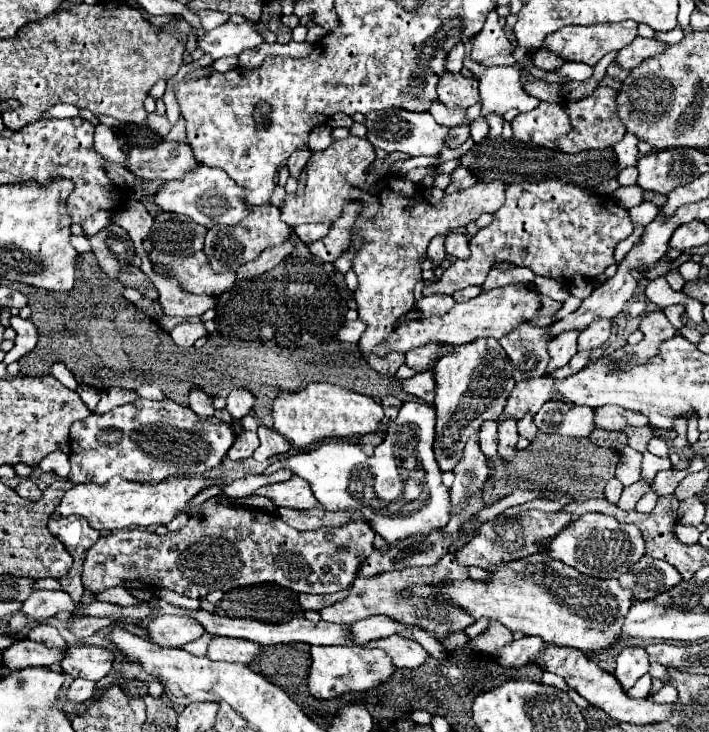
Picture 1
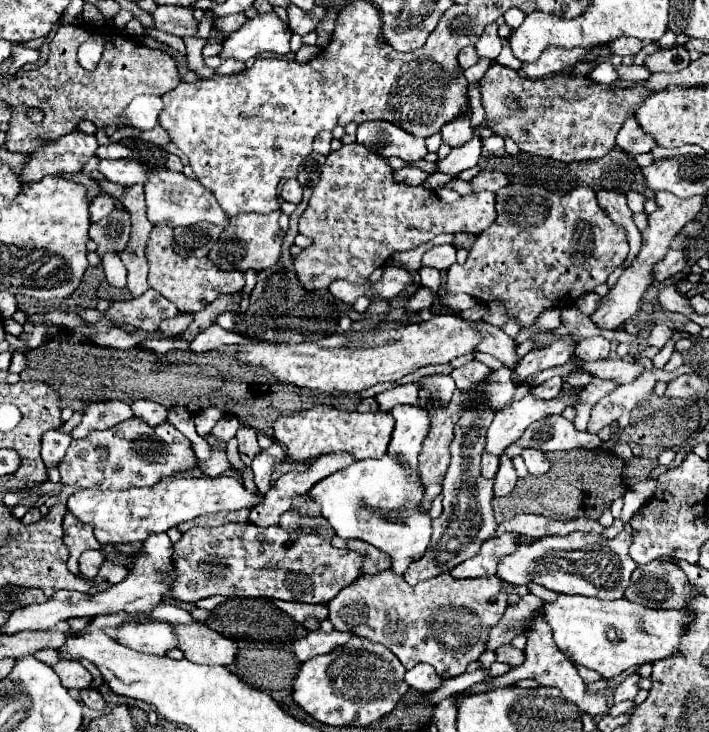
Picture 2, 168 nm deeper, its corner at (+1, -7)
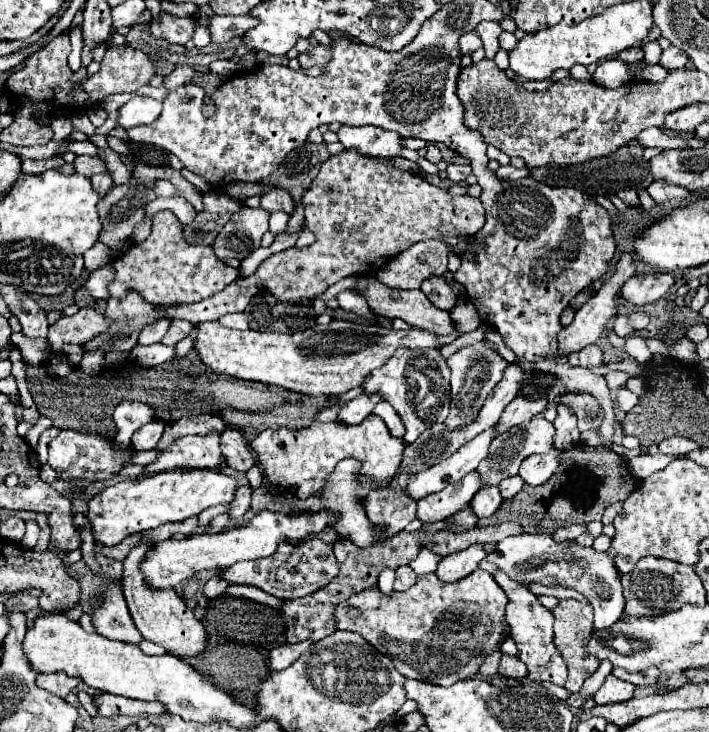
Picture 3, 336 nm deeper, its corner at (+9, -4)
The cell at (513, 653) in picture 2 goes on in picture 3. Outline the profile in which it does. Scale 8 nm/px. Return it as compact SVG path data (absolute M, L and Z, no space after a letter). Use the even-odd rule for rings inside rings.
M502 655L498 673L500 673L502 677L524 679L524 677L526 677L526 665L522 665L522 661L518 661L518 657L514 657L514 655Z

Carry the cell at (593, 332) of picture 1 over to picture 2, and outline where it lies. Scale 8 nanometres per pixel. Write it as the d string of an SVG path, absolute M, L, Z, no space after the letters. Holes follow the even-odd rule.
M592 336L592 338L580 340L578 348L576 348L576 356L586 362L606 360L610 356L610 342L602 336Z

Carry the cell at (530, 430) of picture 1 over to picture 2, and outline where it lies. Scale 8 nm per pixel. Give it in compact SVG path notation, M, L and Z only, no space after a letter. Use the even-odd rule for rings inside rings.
M526 448L522 452L522 458L524 458L524 464L526 464L526 468L528 468L528 472L532 476L542 476L542 474L546 474L550 470L550 462L546 460L546 456L542 452Z

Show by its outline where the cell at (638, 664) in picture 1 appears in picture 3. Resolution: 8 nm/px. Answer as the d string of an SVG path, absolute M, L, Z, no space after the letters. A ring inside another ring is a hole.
M608 675L606 681L602 683L602 687L596 691L594 701L596 705L608 705L608 703L620 703L620 701L628 701L632 699L634 693L634 685L620 681L614 675Z

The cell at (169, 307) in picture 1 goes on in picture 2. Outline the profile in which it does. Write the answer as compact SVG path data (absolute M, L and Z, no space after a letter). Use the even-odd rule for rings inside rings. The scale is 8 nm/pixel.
M178 314L178 316L170 318L170 320L164 320L160 324L160 332L164 336L178 336L190 326L190 322L192 322L192 314Z

